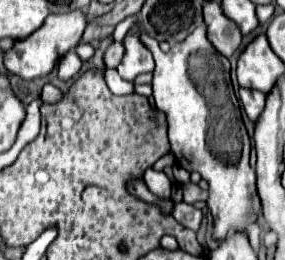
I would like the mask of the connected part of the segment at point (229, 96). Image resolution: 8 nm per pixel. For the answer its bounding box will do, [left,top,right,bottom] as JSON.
[141,24,255,240]

